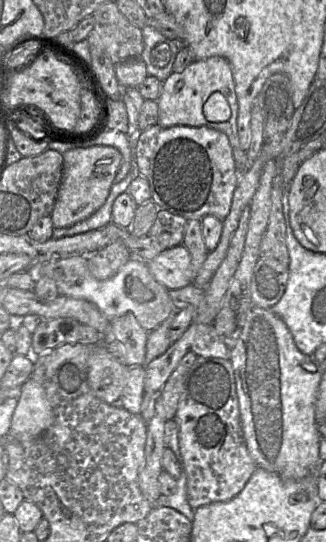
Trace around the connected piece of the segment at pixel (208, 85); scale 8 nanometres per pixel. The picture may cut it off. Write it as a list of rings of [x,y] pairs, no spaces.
[[[223,57],[194,60],[182,72],[172,72],[162,83],[158,98],[158,125],[200,127],[208,126],[225,133],[232,147],[236,168],[244,172],[250,165],[247,153],[239,147],[237,117],[238,100],[229,62]]]

